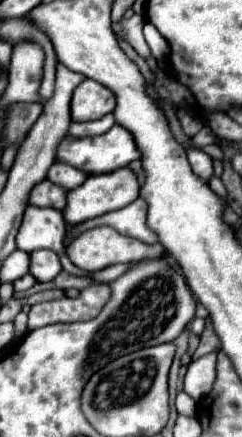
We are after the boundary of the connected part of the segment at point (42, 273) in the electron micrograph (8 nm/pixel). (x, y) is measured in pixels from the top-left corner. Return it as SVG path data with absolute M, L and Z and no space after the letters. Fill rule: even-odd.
M38 249L30 253L30 269L28 273L36 281L52 281L62 271L58 255L48 249Z

